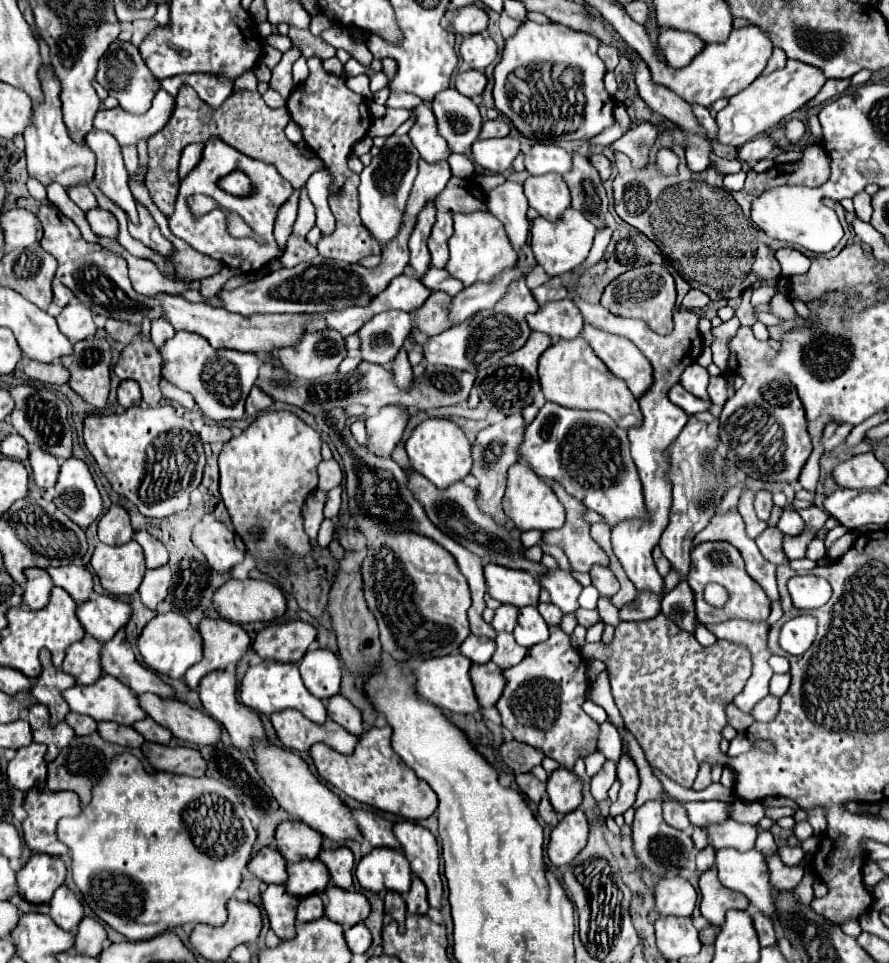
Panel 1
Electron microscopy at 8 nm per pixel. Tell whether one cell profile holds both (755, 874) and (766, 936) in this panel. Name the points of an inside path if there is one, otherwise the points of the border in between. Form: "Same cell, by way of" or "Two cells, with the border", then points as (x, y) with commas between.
Two cells, with the border (751, 908), (759, 909), (761, 912), (763, 912), (765, 916), (769, 916), (769, 918), (771, 918), (772, 921), (776, 922)

